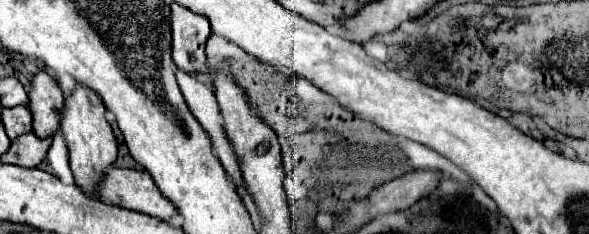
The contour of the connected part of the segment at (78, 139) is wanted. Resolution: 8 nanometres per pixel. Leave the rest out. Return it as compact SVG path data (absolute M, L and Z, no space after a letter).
M76 84L72 96L66 100L64 118L62 118L62 134L68 142L70 150L70 168L76 180L76 186L82 188L86 196L96 196L98 182L102 182L102 170L106 166L112 166L116 160L116 138L110 128L110 124L104 118L106 108L102 106L102 100L98 100L98 94L90 92L88 88Z

